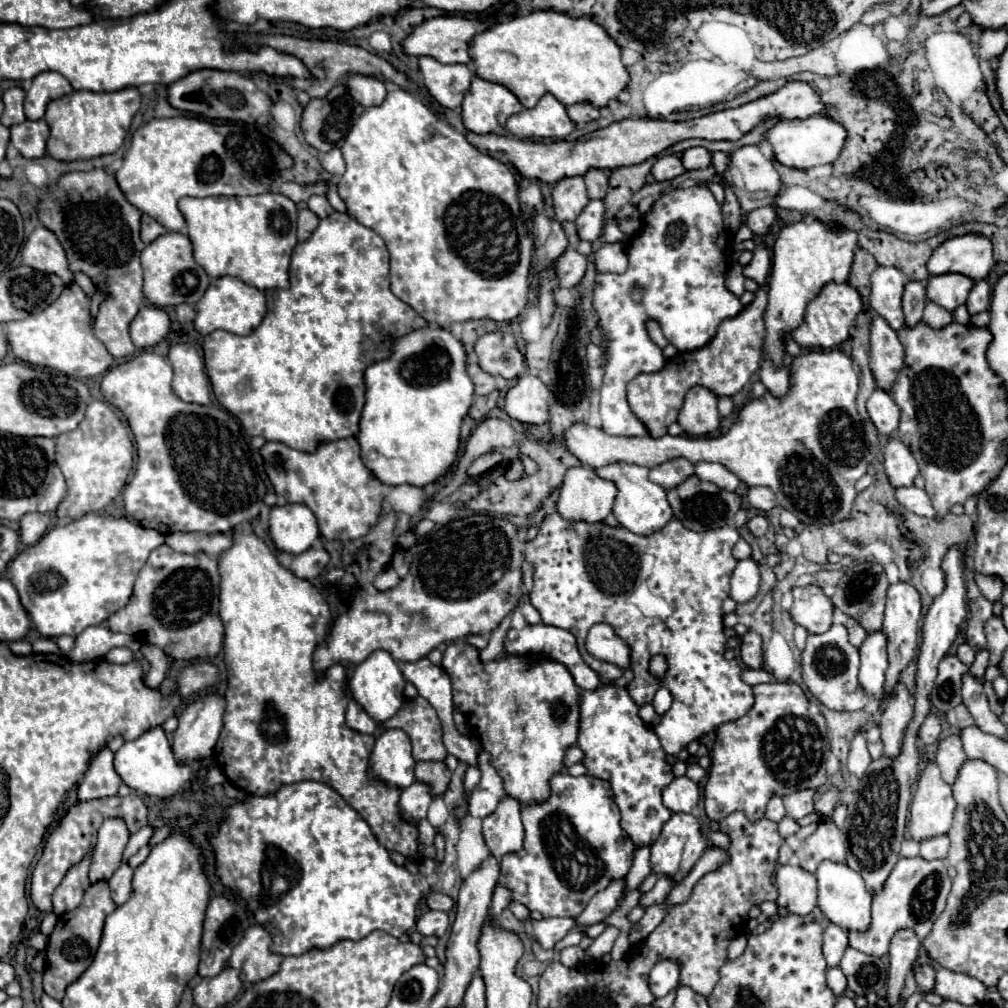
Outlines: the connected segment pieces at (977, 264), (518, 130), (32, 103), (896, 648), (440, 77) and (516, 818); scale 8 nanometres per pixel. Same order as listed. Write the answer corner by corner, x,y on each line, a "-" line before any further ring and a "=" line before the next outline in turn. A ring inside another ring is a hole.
962,234
942,242
928,260
930,274
958,272
974,280
984,280
994,266
992,242
982,234
=
544,94
534,108
512,114
506,128
516,138
566,138
574,130
574,122
552,94
=
42,72
32,80
32,88
26,92
24,100
24,112
28,120
40,120
44,118
46,106
52,100
70,96
74,90
70,82
58,74
58,72
=
896,582
890,584
888,588
888,596
886,596
886,610
884,610
884,634
888,638
888,670
886,670
886,682
884,682
884,694
888,696
898,678
900,672
914,660
916,656
916,648
918,648
918,620
922,616
920,612
922,602
920,602
920,592
908,584
908,582
=
420,56
420,72
428,92
444,108
458,108
462,104
472,80
466,64
442,64
432,56
=
506,796
498,802
498,808
484,818
482,834
490,852
500,858
508,852
516,852
524,840
524,826
520,818
520,802

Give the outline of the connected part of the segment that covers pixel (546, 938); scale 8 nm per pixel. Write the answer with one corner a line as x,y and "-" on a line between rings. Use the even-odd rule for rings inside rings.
542,918
532,920
530,938
538,942
544,950
552,950
558,940
562,940
572,930
572,918

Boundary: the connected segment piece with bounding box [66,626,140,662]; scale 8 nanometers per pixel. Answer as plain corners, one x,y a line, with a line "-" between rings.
88,626
76,636
76,644
66,656
72,662
92,662
102,660
102,656
112,648
130,648
132,652
138,652
140,642
130,634
118,634
104,626

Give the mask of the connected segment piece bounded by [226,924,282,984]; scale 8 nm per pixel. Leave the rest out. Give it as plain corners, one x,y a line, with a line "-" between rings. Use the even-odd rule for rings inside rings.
254,924
244,932
242,942
238,942
232,950
226,966
240,970
242,982
260,982
272,976
282,962
282,956
270,952
270,944
270,934
262,926

